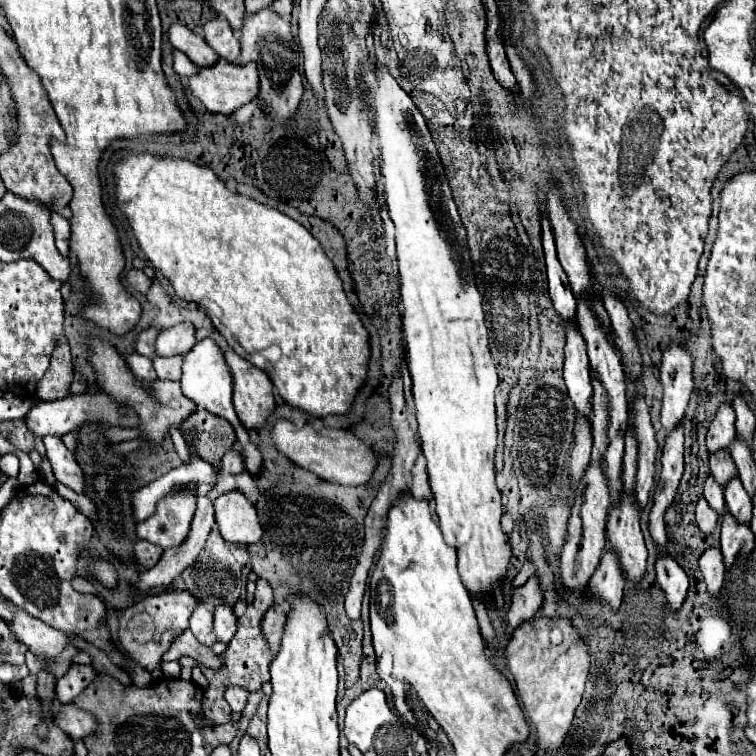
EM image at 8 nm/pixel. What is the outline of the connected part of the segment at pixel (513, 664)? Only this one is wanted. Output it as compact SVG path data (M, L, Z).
M533 618L513 632L509 646L505 648L505 666L519 682L519 696L525 712L537 730L537 748L545 752L561 750L571 726L575 708L583 694L583 674L590 668L587 646L577 636L575 628L567 620Z

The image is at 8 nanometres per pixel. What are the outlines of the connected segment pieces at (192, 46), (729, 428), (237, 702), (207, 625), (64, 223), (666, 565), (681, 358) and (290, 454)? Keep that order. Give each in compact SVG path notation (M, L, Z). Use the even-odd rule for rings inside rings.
M171 24L169 42L177 50L185 52L187 58L199 68L205 68L205 66L211 66L213 62L217 62L217 54L213 54L213 50L209 50L209 46L205 46L205 40L183 24Z
M723 404L709 426L707 432L707 448L711 454L719 450L727 450L735 440L735 414L729 404Z
M237 686L225 690L225 700L227 700L227 704L231 706L231 712L241 712L241 710L243 710L245 700L247 700L247 694L249 694L247 690L241 690L241 688L237 688Z
M197 606L195 612L189 618L189 626L193 636L205 644L205 646L213 646L217 640L213 638L213 614L205 608L205 606Z
M53 212L51 214L51 226L55 232L55 242L57 242L57 250L67 256L69 252L69 238L71 238L71 224L69 220L65 220L61 214Z
M671 556L659 558L655 568L657 568L657 586L661 588L667 600L667 608L671 612L677 612L687 596L687 588L689 588L687 574Z
M671 344L663 352L661 362L661 384L663 384L663 408L661 408L661 424L667 434L671 434L681 422L691 390L691 356L679 346Z
M279 418L271 426L271 440L273 440L273 446L283 456L287 456L293 464L313 472L315 476L331 484L341 484L341 486L365 484L369 482L377 466L375 454L361 440L357 440L351 432L343 428L327 428L315 422L307 422L303 428L295 428L291 420Z

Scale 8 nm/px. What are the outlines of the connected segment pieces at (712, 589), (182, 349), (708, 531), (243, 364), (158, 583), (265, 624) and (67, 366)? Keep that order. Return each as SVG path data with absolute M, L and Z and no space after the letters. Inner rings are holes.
M707 548L707 550L701 554L701 558L699 558L699 568L701 568L701 572L703 572L709 598L711 598L711 600L717 600L719 590L721 590L721 586L723 586L723 574L725 574L721 550L719 550L719 548Z
M177 324L157 336L155 344L155 356L157 358L169 358L177 354L185 354L195 346L195 328L191 324Z
M701 498L697 502L697 526L701 528L701 532L705 532L705 536L711 536L717 524L717 514L713 514L713 510L709 510L707 502Z
M231 348L225 350L225 362L233 376L233 406L239 420L247 430L263 426L267 416L275 410L269 376L251 362L241 360Z
M201 496L197 500L197 510L183 544L175 548L165 548L163 558L157 562L157 566L153 566L147 572L141 572L139 582L131 590L153 594L159 588L169 586L189 564L193 564L197 554L205 546L205 540L211 532L213 522L215 522L213 504L205 496Z
M269 608L265 612L263 620L261 620L261 632L263 632L263 636L269 642L273 652L279 650L279 640L281 640L283 624L285 624L285 614L283 612L275 612L273 608Z
M59 338L57 348L51 356L51 366L39 380L35 394L39 400L61 400L69 396L71 382L73 382L73 362L69 344L65 338Z

